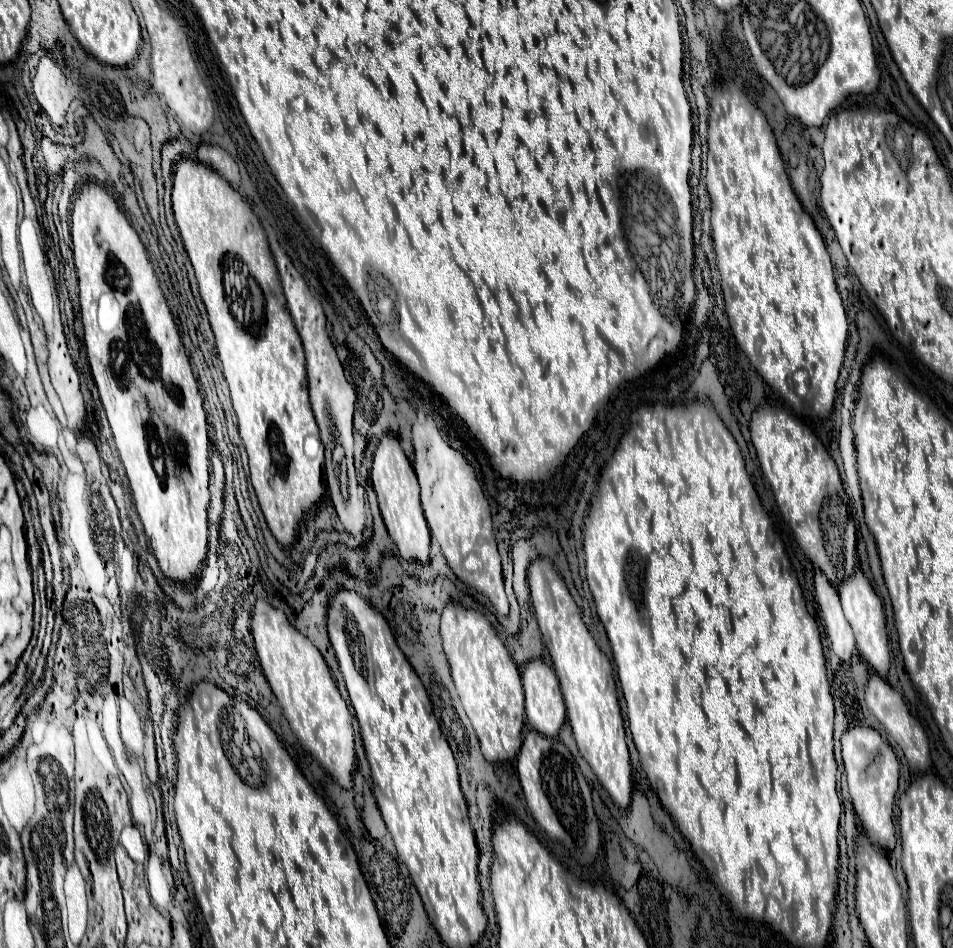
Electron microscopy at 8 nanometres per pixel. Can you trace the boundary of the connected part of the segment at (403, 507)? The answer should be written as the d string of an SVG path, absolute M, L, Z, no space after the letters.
M389 434L381 436L375 456L373 456L371 482L373 482L373 488L379 498L379 508L381 508L385 526L389 530L389 536L395 540L401 558L405 558L405 560L415 558L415 560L425 562L429 558L429 542L431 542L429 524L427 524L425 514L421 510L417 476L415 476L413 466L395 436L389 436Z

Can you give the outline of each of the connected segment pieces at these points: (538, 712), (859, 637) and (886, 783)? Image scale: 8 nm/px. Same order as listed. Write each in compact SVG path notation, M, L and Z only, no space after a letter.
M539 658L525 664L521 678L529 726L547 738L555 738L565 722L565 702L555 670Z
M857 568L849 578L843 580L843 584L839 586L839 596L841 596L843 612L845 612L849 624L855 632L857 650L859 650L861 658L885 678L887 670L889 670L889 664L891 664L889 636L887 636L887 624L885 624L885 608L883 608L883 602L875 594L869 578L863 574L861 568Z
M855 726L841 736L843 744L843 766L849 784L851 802L855 812L863 824L869 840L885 850L893 850L895 846L895 830L893 830L893 802L899 782L899 760L891 746L881 738L881 734L869 726Z

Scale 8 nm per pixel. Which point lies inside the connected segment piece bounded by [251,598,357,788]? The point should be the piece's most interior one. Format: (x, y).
(299, 677)

